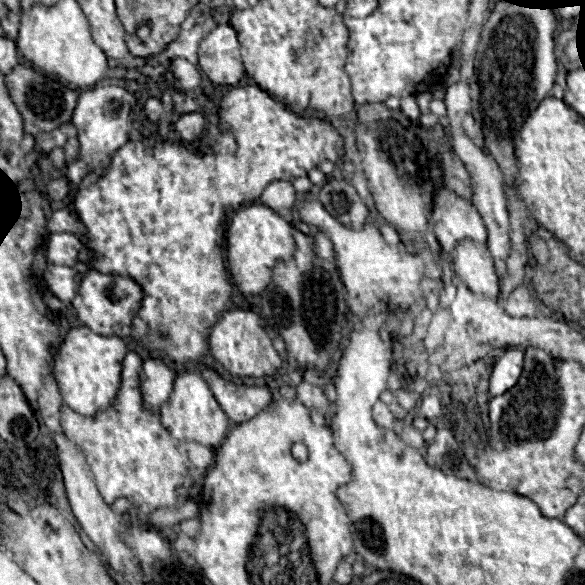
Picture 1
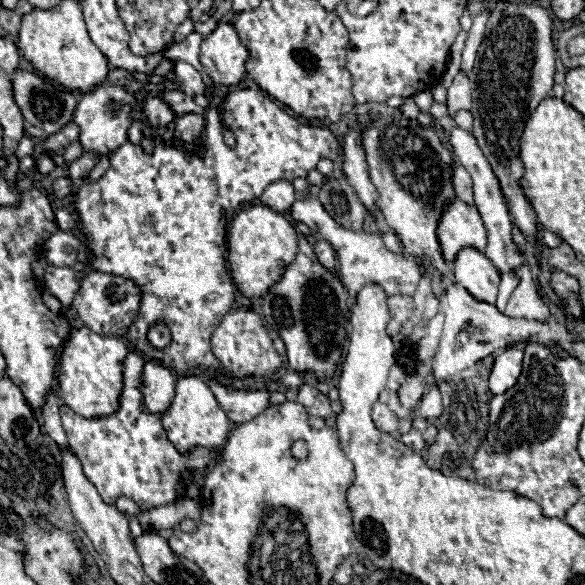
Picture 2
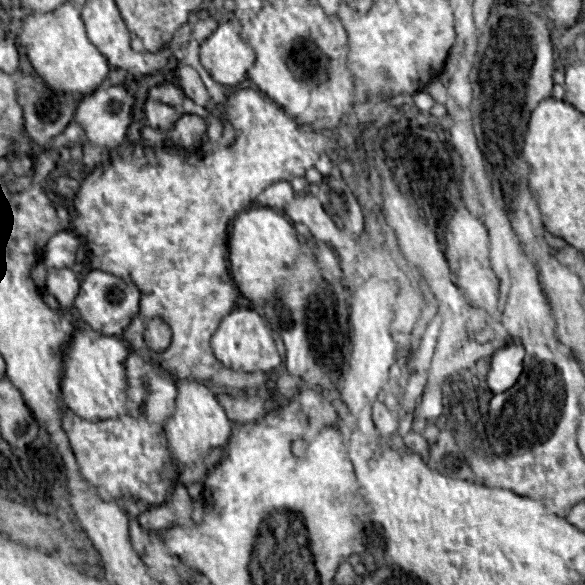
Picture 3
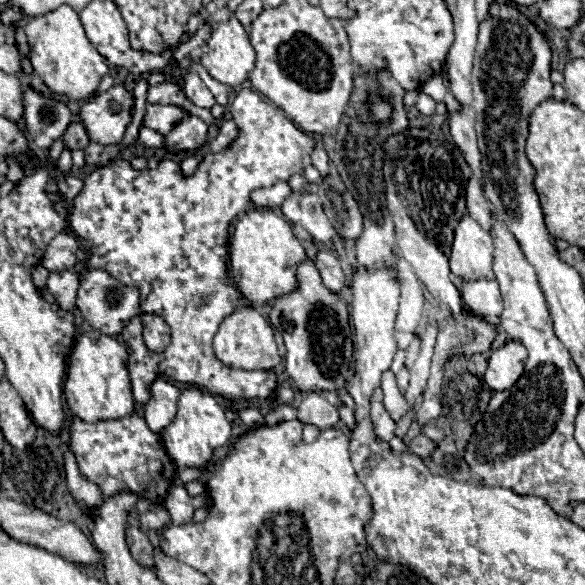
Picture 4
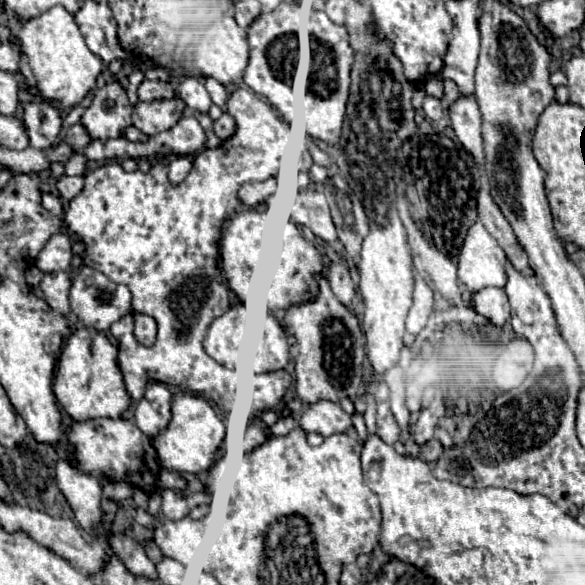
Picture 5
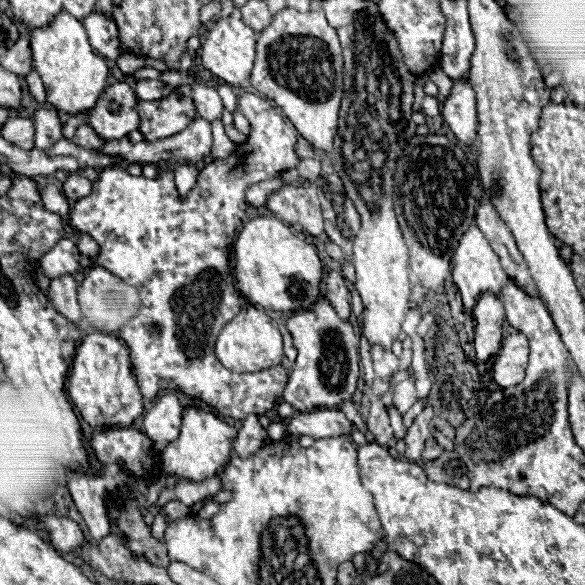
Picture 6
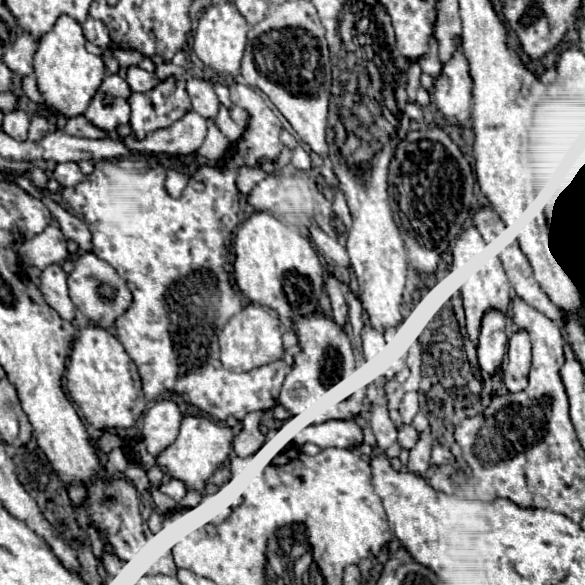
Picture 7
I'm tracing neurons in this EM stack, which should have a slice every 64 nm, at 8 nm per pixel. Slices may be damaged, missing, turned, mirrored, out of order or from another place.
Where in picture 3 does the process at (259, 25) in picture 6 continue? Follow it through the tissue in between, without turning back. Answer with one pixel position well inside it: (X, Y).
(251, 2)

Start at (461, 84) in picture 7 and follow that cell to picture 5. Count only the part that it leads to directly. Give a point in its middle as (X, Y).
(466, 121)

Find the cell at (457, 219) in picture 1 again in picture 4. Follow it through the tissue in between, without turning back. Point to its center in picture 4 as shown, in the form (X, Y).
(472, 253)

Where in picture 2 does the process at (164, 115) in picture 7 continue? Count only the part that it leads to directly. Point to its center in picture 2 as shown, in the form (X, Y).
(159, 114)

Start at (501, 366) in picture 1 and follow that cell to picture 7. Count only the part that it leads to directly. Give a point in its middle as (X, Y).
(516, 370)

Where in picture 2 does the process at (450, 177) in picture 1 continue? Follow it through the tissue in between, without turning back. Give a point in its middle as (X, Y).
(464, 186)

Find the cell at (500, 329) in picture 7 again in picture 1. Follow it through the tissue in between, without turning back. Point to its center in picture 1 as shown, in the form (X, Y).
(472, 262)

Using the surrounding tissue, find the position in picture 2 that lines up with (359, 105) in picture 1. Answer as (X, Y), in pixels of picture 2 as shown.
(359, 105)

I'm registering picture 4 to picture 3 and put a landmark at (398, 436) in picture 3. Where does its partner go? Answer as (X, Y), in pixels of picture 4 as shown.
(398, 436)

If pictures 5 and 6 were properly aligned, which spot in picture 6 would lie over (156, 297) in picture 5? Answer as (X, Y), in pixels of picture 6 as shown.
(166, 299)

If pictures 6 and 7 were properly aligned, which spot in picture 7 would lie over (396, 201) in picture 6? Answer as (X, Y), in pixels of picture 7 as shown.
(389, 193)

